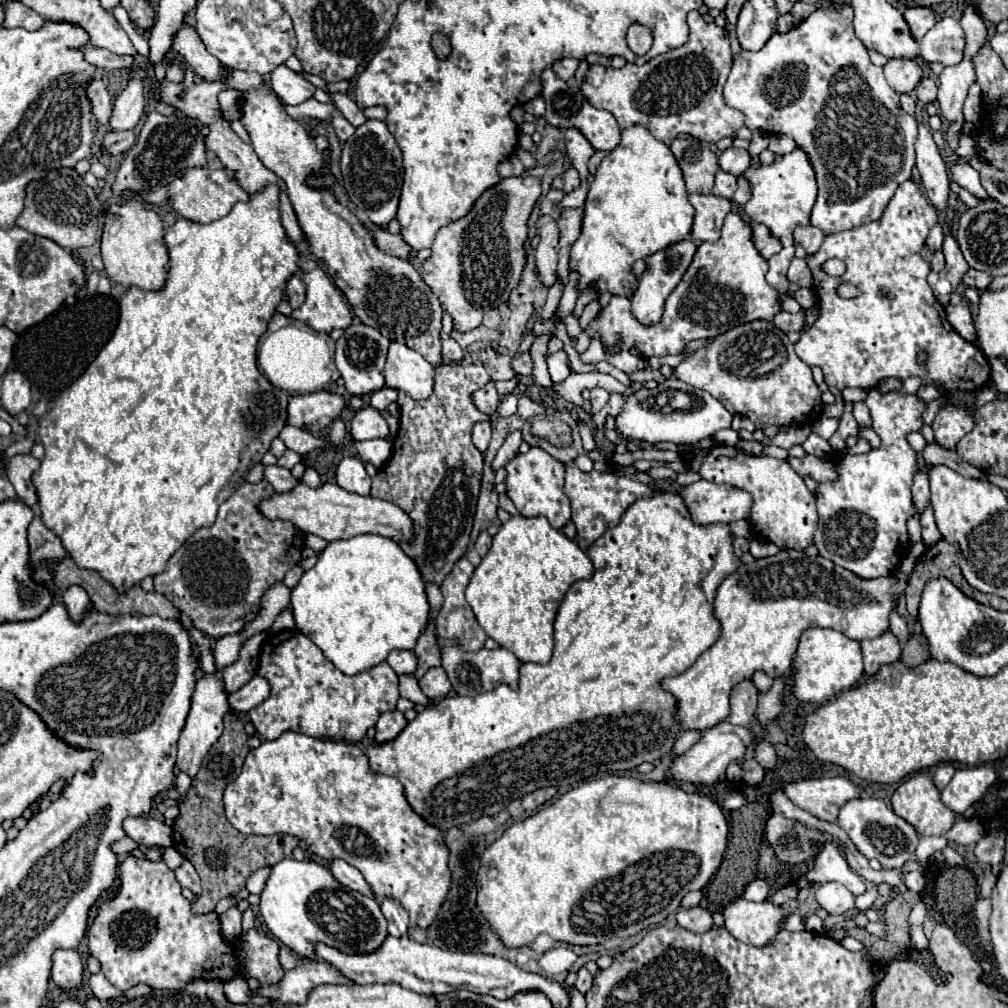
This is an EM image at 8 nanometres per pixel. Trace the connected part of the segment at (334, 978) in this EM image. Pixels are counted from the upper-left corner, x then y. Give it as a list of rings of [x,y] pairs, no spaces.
[[[311,961],[311,965],[299,963],[295,969],[287,971],[281,981],[273,985],[259,985],[257,991],[251,991],[251,995],[267,997],[277,1003],[291,1003],[291,1005],[303,1005],[307,999],[307,993],[323,983],[351,983],[343,981],[331,965],[323,965],[323,961]]]

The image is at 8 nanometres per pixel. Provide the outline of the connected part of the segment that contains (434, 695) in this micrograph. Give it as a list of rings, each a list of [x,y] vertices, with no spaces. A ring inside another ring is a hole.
[[[433,667],[429,669],[421,679],[419,679],[419,687],[421,691],[431,699],[437,701],[441,697],[445,697],[451,691],[451,683],[445,675],[445,671],[441,667]]]

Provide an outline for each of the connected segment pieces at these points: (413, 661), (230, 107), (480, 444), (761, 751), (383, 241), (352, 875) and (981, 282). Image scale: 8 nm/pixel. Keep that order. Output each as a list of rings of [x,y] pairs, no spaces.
[[[391,651],[387,657],[387,663],[397,675],[415,673],[417,669],[417,657],[413,651]]]
[[[231,89],[219,93],[219,107],[221,107],[221,111],[223,111],[223,117],[225,117],[229,123],[239,119],[239,109],[235,109],[235,97],[237,97],[237,93],[231,93]]]
[[[483,421],[483,423],[475,423],[473,427],[473,443],[479,451],[487,451],[487,445],[491,441],[491,423]]]
[[[761,743],[757,749],[755,749],[755,759],[765,767],[765,769],[771,769],[777,761],[775,757],[775,749],[769,745],[769,743]]]
[[[375,229],[375,231],[373,231],[373,237],[375,237],[375,241],[379,241],[379,247],[387,249],[389,253],[395,253],[395,257],[409,259],[409,257],[415,255],[413,247],[411,247],[401,235],[393,235],[393,233],[389,233],[389,231]]]
[[[335,859],[335,861],[331,861],[329,871],[335,875],[335,879],[337,879],[341,885],[345,885],[345,887],[349,887],[351,891],[357,891],[357,893],[361,893],[361,895],[365,895],[365,897],[369,897],[369,899],[375,899],[371,887],[367,885],[367,881],[363,879],[363,875],[361,875],[355,867],[347,865],[347,863],[341,861],[341,859]]]
[[[970,268],[968,272],[963,276],[962,282],[973,288],[979,289],[979,291],[985,291],[991,283],[991,275],[987,275],[985,271],[978,271]]]

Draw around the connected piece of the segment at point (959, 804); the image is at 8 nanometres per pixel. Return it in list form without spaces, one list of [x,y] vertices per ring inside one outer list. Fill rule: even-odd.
[[[988,764],[957,769],[951,783],[941,791],[941,801],[955,813],[965,813],[977,803],[991,785],[995,785],[997,773]]]

